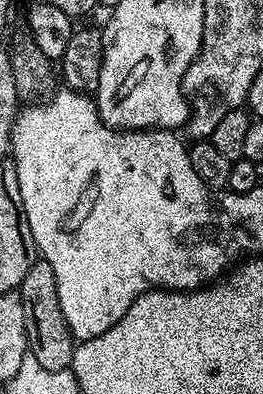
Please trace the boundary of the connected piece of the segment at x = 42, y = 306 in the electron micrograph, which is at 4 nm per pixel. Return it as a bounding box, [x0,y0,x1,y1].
[16,259,76,372]

